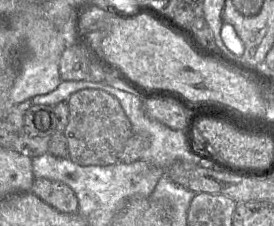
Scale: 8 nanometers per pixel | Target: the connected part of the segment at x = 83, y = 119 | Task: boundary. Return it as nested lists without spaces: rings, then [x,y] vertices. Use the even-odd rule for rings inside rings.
[[[84,89],[72,94],[67,104],[69,119],[64,135],[69,159],[81,166],[108,166],[120,162],[120,155],[133,133],[119,101],[105,91]]]

